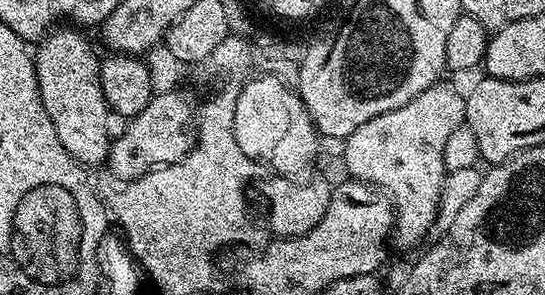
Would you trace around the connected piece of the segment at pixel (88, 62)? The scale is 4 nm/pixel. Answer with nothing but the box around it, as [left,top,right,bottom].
[34,28,112,168]

